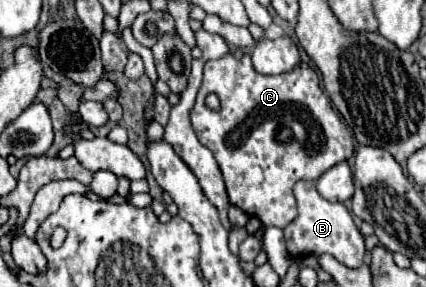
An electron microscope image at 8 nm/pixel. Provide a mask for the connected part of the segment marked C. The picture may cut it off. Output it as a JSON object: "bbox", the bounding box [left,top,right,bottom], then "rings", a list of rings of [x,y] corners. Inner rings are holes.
{"bbox":[191,55,353,227],"rings":[[[225,55],[215,61],[207,61],[203,69],[203,85],[197,93],[197,101],[191,109],[191,125],[199,141],[215,155],[231,205],[239,207],[251,217],[259,217],[265,227],[285,227],[297,217],[297,205],[293,197],[293,185],[299,179],[319,179],[333,165],[347,161],[353,155],[353,133],[343,123],[341,115],[333,109],[329,97],[319,85],[317,73],[309,65],[297,65],[289,73],[275,77],[261,75],[251,65],[251,55],[237,59]],[[217,93],[221,109],[211,111],[205,107],[205,95]]]}

